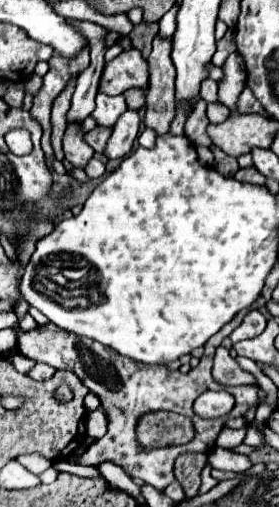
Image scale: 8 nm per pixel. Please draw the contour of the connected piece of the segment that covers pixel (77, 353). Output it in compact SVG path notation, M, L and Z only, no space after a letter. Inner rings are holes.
M48 323L44 327L36 327L30 333L22 333L18 329L18 351L38 363L48 363L56 369L70 369L74 371L84 385L96 393L102 401L102 407L108 415L108 433L98 439L94 445L90 445L86 451L77 459L70 459L69 462L80 465L98 465L104 461L112 461L116 465L120 465L132 479L142 479L146 483L150 483L152 487L156 487L158 491L164 491L172 481L176 481L174 477L174 459L182 453L208 453L214 447L214 441L218 437L218 433L222 431L222 427L226 425L226 421L230 417L244 417L254 403L258 403L258 385L240 385L240 387L222 387L220 383L216 383L210 375L212 369L212 357L214 357L214 349L216 345L212 345L212 341L208 341L204 345L204 355L200 359L200 365L196 365L190 373L180 373L180 371L170 371L166 369L166 365L142 365L142 363L134 363L128 357L122 357L120 353L112 351L110 347L100 345L98 341L92 341L88 337L80 337L76 333L68 333L64 329L58 329L54 323ZM206 389L224 389L228 393L232 393L235 398L235 405L222 419L200 419L198 415L194 415L192 411L192 403L196 401L196 397L200 397ZM148 411L178 411L186 417L192 419L194 429L196 429L196 437L192 439L192 443L188 445L180 445L180 447L170 447L170 449L152 449L152 451L144 451L140 449L140 445L134 439L134 427L140 415L148 413Z

